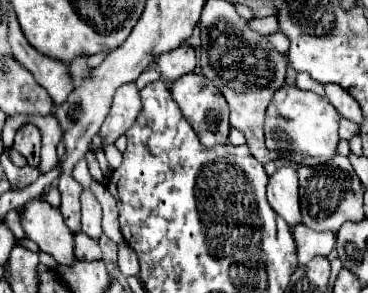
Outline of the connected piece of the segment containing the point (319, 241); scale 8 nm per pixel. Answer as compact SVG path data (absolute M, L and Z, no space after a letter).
M303 224L293 228L293 238L297 242L297 254L301 266L313 260L315 256L329 256L329 252L335 248L333 232L313 232Z

